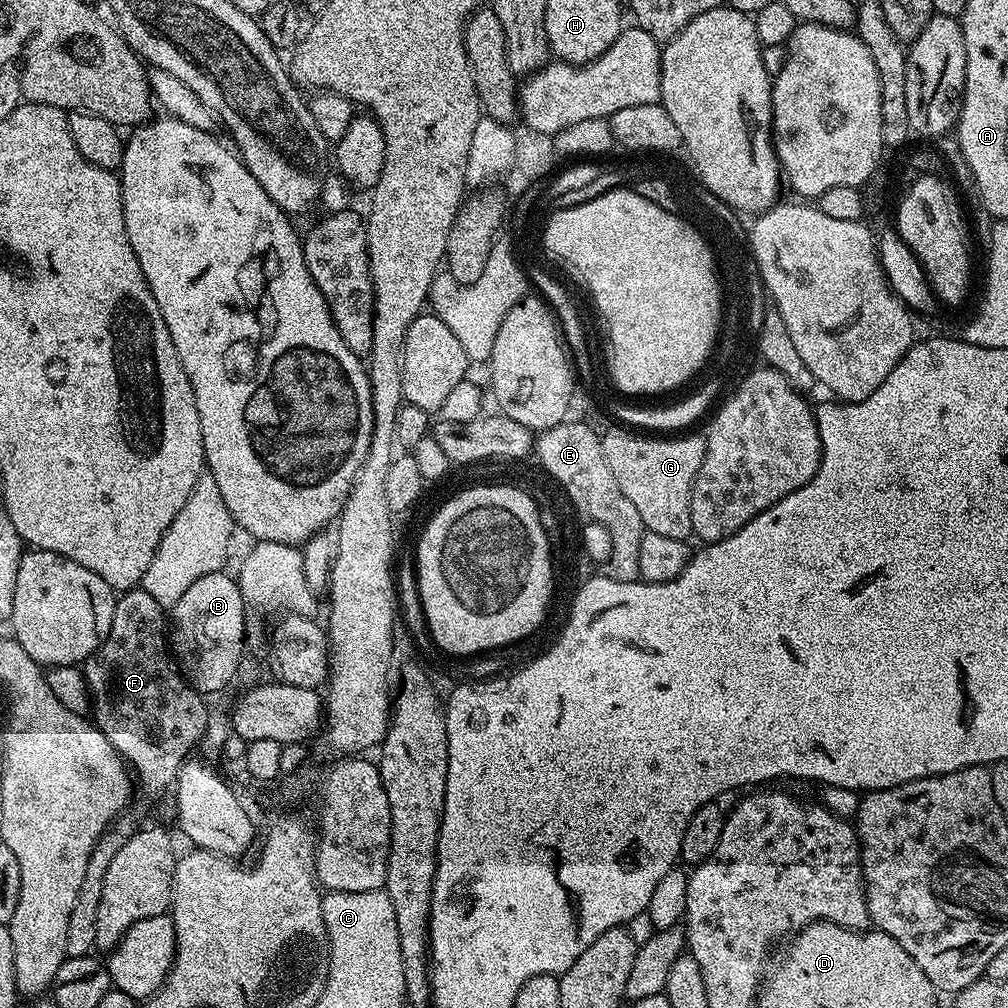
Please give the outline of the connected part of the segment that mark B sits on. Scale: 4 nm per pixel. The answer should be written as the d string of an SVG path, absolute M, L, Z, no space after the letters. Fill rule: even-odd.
M221 570L198 578L198 582L183 592L170 612L170 648L177 669L201 694L224 689L233 680L244 652L248 611L237 579L226 573Z

